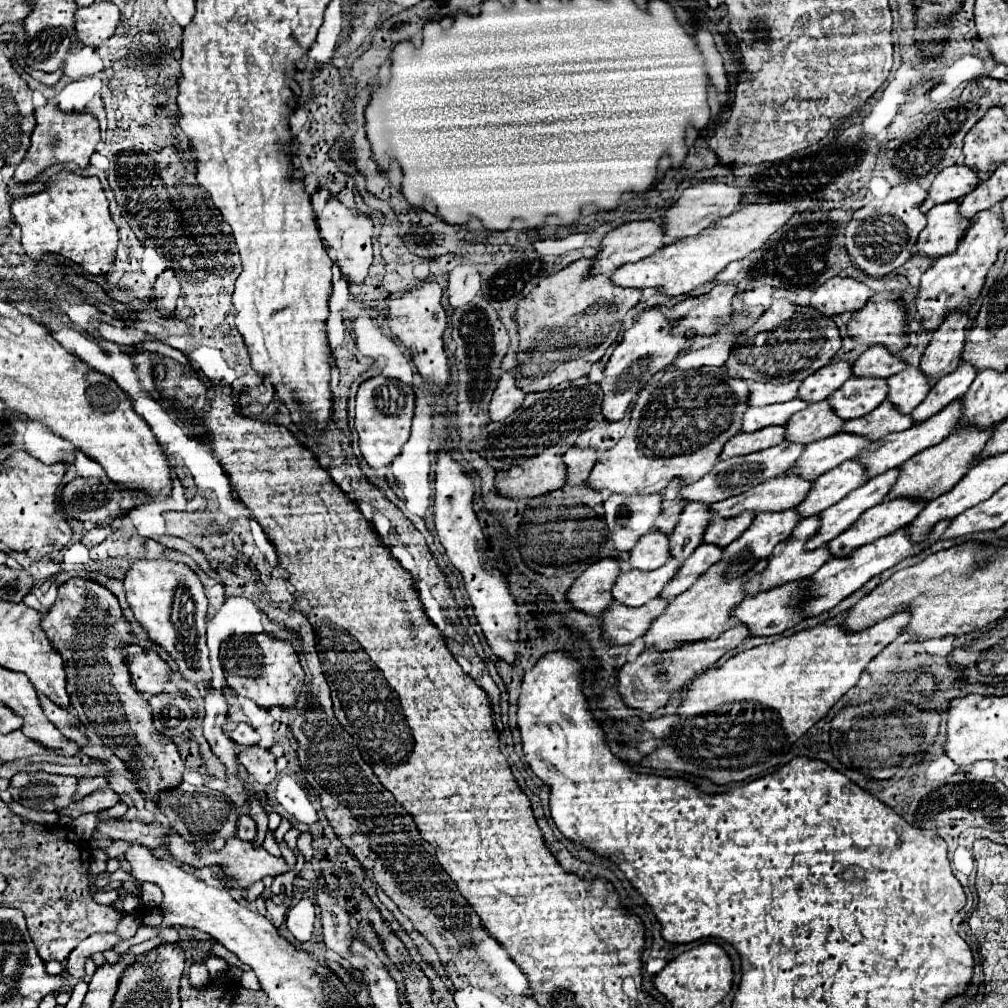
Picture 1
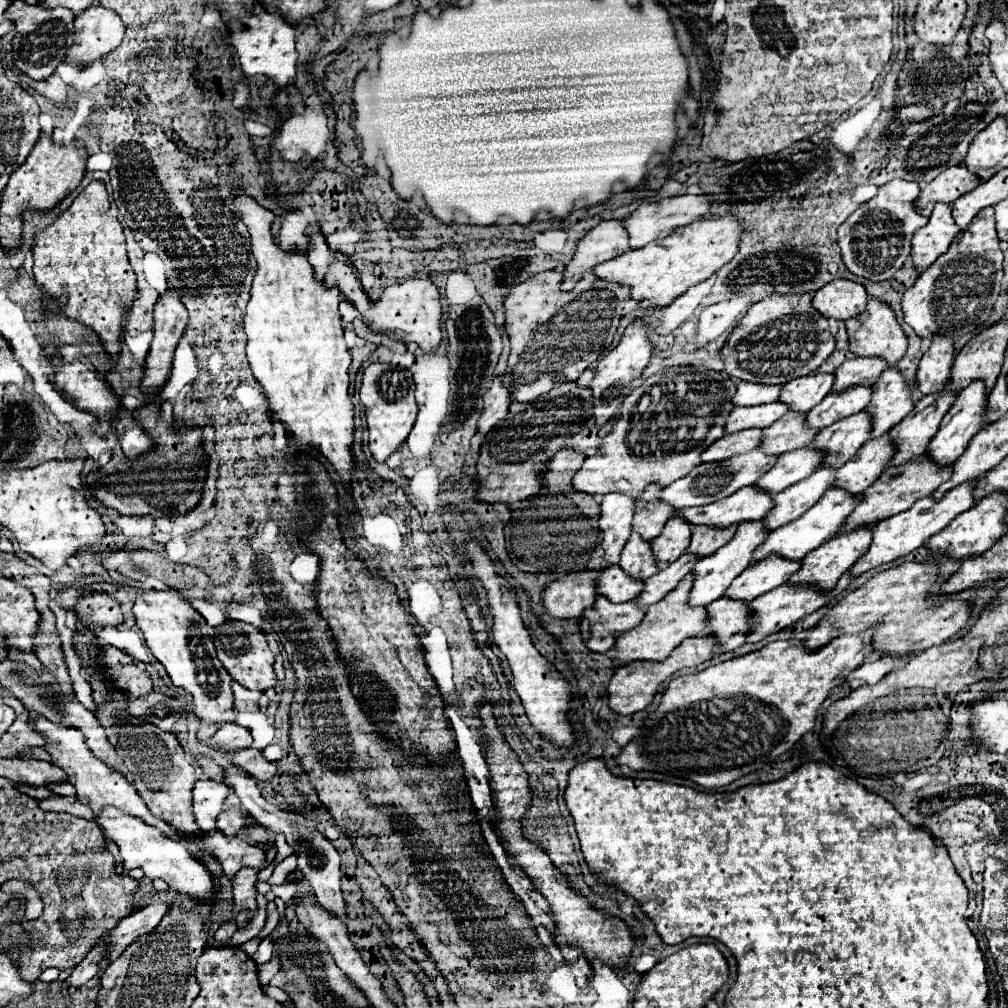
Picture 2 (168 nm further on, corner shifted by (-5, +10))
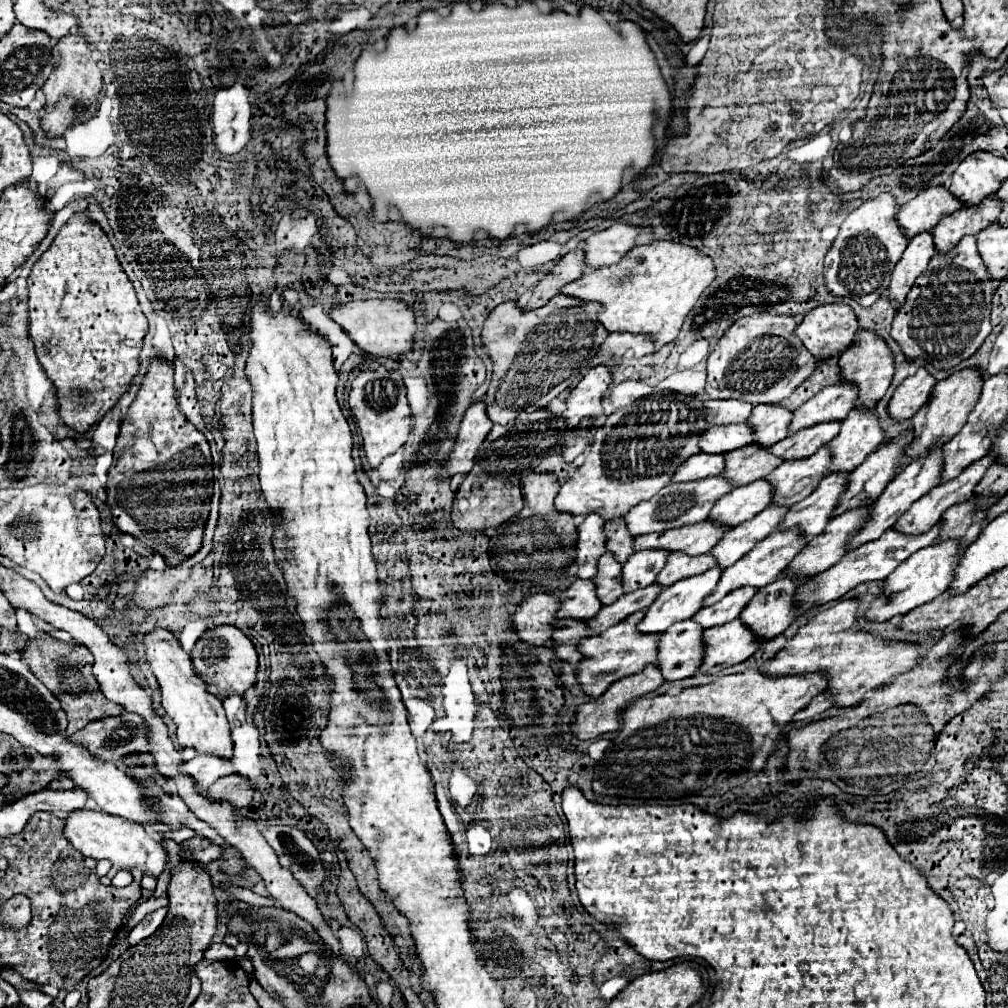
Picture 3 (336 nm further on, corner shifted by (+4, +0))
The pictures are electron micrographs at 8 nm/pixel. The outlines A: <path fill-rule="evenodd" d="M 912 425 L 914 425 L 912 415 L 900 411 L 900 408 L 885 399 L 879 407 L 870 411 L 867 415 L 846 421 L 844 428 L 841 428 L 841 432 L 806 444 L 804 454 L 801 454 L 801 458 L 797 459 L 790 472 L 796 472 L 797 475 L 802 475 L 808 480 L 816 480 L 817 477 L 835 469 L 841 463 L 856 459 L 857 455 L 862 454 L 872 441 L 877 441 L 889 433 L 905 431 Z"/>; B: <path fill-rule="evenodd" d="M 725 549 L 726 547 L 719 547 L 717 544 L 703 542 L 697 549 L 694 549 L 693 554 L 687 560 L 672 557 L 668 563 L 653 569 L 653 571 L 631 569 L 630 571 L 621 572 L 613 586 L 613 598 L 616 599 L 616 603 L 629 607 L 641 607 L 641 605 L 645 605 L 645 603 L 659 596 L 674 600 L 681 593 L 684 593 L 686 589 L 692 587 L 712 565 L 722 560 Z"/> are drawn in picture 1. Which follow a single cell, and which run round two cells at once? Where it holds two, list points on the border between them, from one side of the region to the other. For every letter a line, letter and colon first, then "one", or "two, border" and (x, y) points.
A: two, border (841, 432), (854, 431), (857, 434), (868, 435), (872, 440)
B: two, border (684, 560), (683, 565), (661, 591), (660, 595)

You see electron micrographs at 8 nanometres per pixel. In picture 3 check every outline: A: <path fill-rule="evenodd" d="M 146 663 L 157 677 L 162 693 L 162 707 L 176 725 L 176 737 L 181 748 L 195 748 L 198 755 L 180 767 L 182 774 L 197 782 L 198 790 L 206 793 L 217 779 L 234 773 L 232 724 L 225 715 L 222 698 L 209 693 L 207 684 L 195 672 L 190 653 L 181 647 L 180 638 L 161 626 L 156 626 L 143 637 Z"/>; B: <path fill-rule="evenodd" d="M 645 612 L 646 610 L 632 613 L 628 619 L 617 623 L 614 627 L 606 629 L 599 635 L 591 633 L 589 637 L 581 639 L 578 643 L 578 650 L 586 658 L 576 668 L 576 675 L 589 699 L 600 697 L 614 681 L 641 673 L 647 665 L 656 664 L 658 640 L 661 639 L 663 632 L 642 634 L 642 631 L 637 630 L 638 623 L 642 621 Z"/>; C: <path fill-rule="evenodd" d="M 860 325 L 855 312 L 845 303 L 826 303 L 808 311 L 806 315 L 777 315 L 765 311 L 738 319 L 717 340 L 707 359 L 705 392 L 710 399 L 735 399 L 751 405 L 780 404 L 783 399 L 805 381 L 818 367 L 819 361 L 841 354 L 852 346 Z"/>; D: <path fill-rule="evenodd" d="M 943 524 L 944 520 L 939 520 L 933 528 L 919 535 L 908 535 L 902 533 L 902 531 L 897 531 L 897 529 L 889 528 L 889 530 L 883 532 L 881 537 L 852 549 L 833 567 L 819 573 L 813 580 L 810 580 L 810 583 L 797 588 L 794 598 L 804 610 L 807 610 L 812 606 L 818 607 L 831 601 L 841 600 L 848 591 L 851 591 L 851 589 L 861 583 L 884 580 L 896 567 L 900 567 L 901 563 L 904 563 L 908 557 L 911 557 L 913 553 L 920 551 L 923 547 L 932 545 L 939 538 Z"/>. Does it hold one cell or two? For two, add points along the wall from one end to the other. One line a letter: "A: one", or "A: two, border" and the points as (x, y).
A: two, border (199, 754), (212, 753), (219, 757), (230, 758)
B: one
C: two, border (804, 315), (794, 329), (794, 334), (819, 360)
D: one

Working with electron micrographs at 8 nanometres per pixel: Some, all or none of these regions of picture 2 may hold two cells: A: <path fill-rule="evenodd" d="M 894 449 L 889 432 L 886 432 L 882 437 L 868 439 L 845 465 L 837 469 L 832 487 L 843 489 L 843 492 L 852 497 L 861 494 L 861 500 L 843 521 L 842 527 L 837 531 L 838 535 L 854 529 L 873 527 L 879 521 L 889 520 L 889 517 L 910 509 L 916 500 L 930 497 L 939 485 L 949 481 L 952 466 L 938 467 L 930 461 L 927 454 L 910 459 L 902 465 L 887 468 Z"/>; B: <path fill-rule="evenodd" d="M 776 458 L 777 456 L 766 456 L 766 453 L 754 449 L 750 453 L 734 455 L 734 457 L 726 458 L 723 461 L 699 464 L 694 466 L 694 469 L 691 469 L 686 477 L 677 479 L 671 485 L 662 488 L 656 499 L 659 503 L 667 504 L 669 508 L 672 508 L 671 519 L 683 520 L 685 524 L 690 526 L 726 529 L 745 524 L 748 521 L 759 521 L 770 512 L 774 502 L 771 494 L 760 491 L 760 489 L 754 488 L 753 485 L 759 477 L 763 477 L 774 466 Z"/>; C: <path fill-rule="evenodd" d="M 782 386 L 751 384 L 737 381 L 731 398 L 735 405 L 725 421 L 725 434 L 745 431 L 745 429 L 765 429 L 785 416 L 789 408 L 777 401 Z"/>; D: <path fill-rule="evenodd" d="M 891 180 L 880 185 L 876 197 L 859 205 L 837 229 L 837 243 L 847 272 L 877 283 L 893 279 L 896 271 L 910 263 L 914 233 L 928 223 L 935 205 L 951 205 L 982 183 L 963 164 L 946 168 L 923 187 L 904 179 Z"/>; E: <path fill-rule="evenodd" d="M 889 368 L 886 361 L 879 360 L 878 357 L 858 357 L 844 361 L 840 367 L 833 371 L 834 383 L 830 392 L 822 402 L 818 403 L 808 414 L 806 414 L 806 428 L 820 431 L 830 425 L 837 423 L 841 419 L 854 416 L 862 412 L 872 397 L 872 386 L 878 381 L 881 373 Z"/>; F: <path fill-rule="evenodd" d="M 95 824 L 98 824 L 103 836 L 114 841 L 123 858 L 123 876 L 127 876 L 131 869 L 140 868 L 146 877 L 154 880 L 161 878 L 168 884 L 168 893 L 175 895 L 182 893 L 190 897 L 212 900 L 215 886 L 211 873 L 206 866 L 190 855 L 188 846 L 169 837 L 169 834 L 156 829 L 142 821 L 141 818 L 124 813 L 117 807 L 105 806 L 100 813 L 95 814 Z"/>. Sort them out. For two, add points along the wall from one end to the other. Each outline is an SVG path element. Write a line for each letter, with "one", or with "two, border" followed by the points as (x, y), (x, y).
A: two, border (886, 467), (874, 481), (861, 494)
B: two, border (752, 486), (741, 486), (735, 492), (707, 504), (673, 510)
C: two, border (776, 400), (753, 406), (735, 407)
D: two, border (921, 187), (914, 201), (915, 208), (928, 218)
E: two, border (871, 386), (857, 385), (842, 392), (831, 392)
F: one

